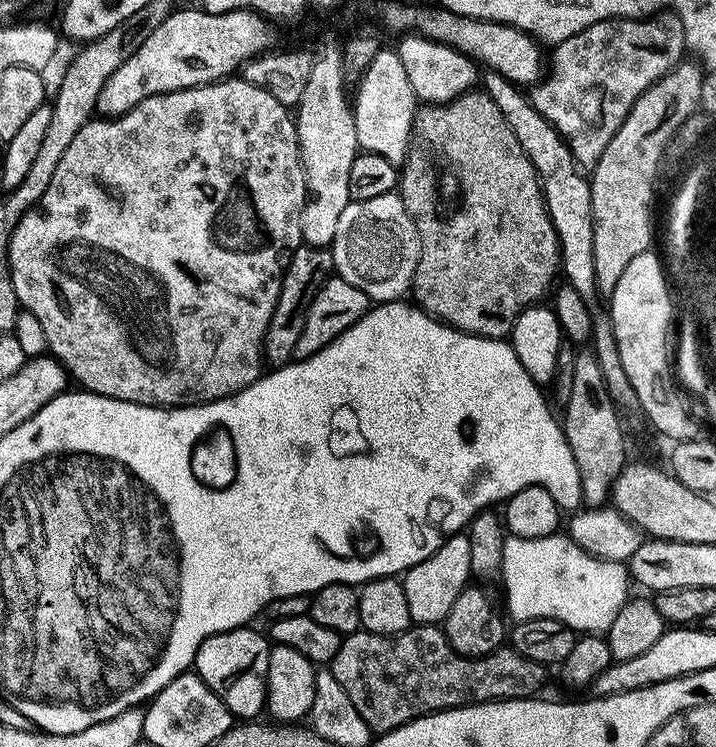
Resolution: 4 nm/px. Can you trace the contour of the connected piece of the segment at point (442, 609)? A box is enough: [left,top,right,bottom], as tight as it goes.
[402,534,471,626]

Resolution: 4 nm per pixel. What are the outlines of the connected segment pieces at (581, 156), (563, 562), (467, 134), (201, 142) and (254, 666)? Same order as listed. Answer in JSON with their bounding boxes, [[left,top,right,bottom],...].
[[530,14,686,166],[502,534,630,634],[398,90,562,341],[8,78,308,408],[195,627,270,722]]

